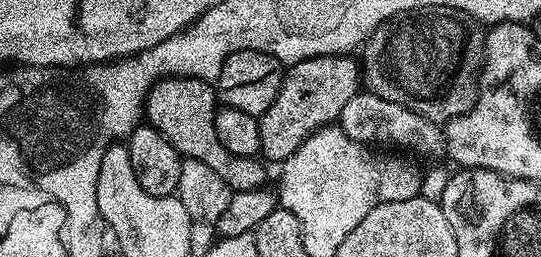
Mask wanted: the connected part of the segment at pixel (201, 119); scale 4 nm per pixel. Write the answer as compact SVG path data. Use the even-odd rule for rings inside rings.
M160 78L146 95L144 118L178 149L183 158L195 158L202 164L208 164L208 168L212 168L212 172L216 172L216 176L220 176L220 180L224 180L224 184L228 184L231 191L263 189L267 185L267 167L257 157L236 156L236 152L228 152L228 148L220 144L220 136L216 136L216 112L219 105L215 87L203 78Z

